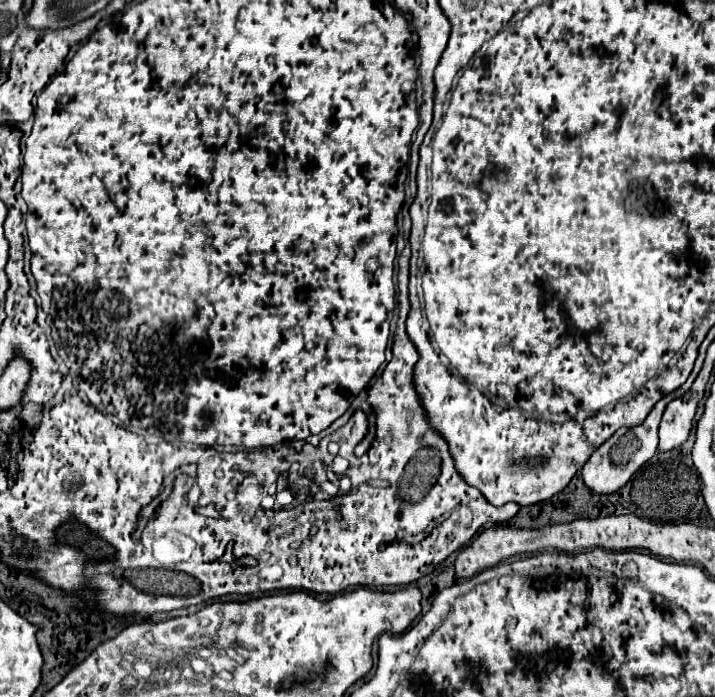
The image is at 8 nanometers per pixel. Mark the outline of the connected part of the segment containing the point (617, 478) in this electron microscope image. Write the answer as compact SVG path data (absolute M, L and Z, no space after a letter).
M685 382L679 390L667 394L665 398L661 398L655 408L651 410L651 414L647 416L647 420L635 428L619 428L605 444L601 444L593 456L585 462L583 470L581 470L581 476L583 476L583 482L585 486L597 494L597 496L605 496L605 494L613 494L617 492L619 488L623 488L627 484L627 480L657 452L657 428L659 428L659 420L663 416L663 410L665 406L673 400L673 398L679 398L685 394L689 382Z

